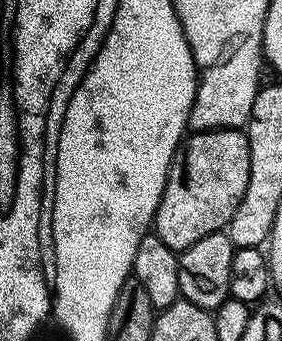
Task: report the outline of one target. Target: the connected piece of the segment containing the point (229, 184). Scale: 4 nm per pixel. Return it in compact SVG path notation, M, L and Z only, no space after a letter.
M246 130L192 134L171 163L167 188L155 214L153 234L161 237L169 249L182 253L193 249L197 241L205 241L205 237L226 232L237 209L241 209L241 201L245 201L250 176L251 143Z

